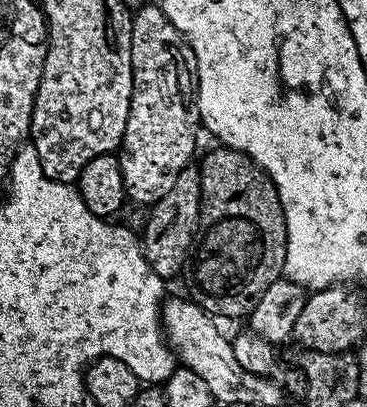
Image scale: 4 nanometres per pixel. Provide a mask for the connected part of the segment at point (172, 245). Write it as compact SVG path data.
M185 166L176 176L176 184L171 190L150 207L150 219L140 235L142 251L156 276L170 280L187 269L188 259L198 233L198 213L202 207L202 178L198 166Z

